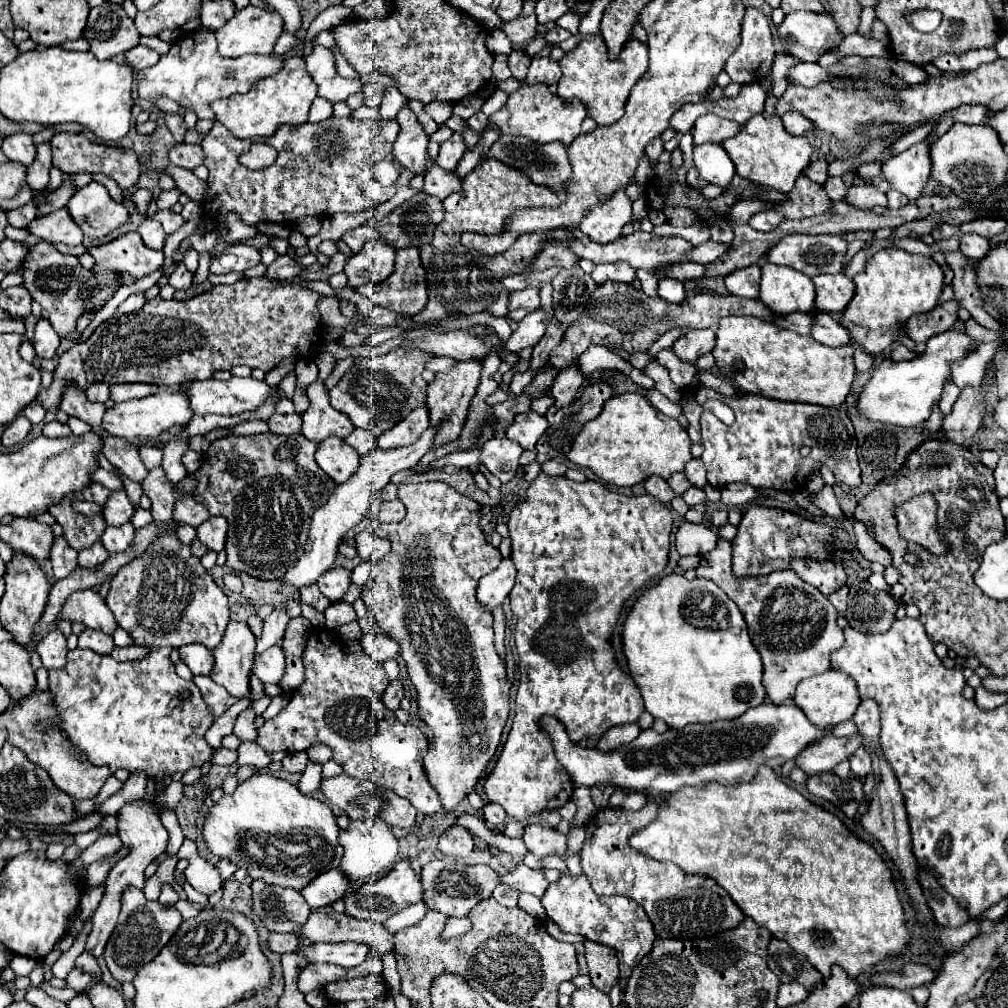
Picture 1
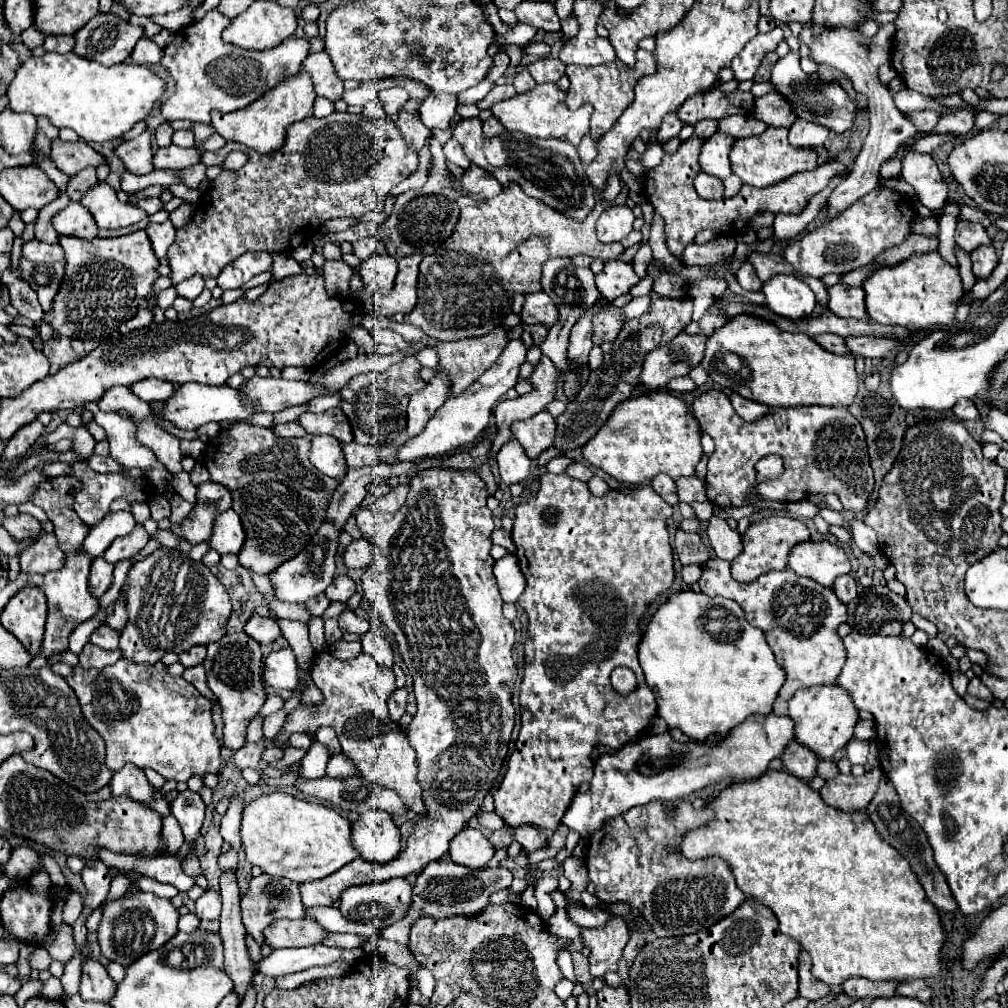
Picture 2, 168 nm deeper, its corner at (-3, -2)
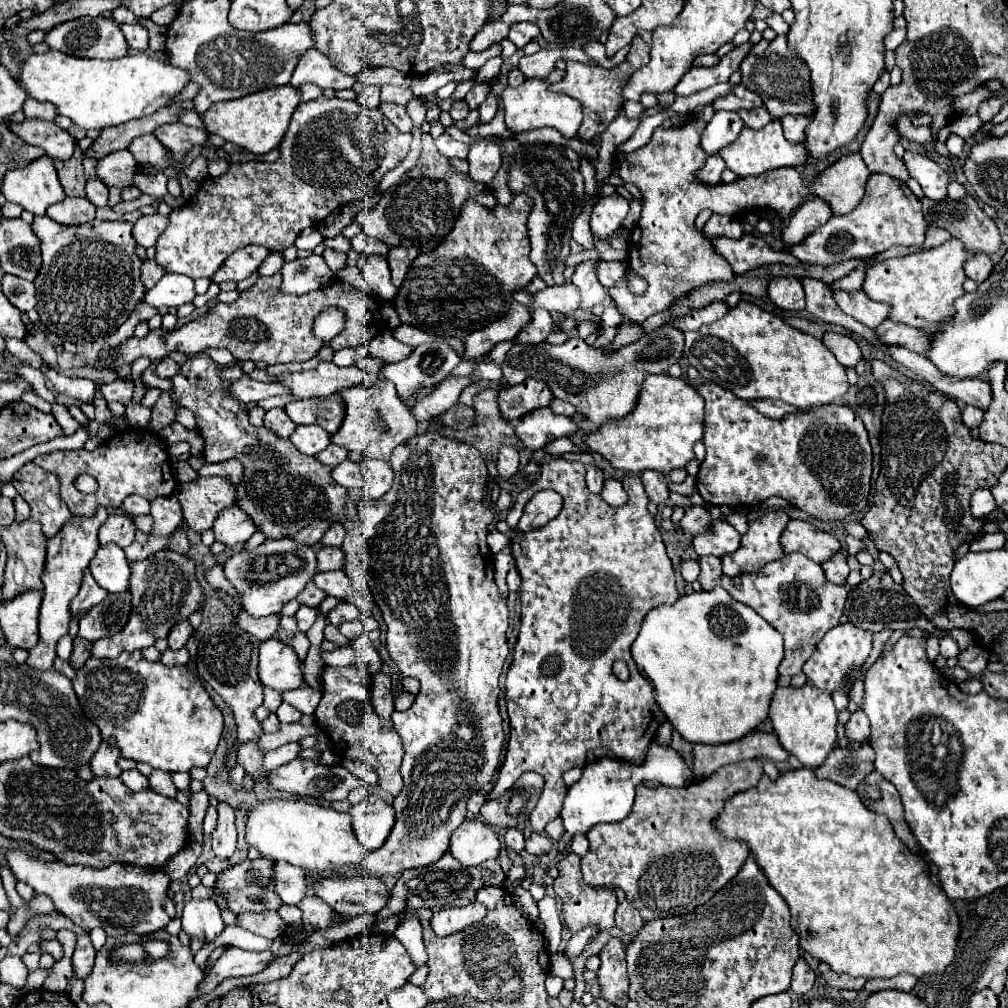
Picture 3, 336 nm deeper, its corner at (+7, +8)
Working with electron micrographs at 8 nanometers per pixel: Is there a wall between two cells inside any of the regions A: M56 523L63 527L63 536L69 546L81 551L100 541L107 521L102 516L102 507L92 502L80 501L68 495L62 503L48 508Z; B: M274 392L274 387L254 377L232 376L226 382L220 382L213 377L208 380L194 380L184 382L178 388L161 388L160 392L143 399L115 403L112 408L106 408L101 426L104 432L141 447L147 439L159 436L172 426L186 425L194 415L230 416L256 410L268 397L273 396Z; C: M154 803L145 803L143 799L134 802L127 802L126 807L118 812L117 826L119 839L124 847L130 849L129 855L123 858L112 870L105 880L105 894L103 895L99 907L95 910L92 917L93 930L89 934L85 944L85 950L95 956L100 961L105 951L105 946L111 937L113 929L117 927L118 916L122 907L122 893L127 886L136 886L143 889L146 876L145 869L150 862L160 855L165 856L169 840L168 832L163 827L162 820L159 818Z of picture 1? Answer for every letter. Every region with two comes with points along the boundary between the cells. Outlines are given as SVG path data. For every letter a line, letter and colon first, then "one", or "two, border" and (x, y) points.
A: two, border (76, 498), (72, 506), (78, 511), (86, 514), (101, 513)
B: two, border (176, 388), (186, 397), (189, 407), (194, 414)
C: one

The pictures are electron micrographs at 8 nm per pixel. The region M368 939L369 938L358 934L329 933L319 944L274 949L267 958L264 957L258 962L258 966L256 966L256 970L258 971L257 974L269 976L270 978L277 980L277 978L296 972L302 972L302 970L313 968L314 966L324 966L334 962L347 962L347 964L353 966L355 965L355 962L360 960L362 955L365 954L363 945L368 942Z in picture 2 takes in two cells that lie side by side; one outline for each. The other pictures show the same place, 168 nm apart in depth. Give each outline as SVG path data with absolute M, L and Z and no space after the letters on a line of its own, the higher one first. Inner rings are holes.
M329 933L319 944L342 949L363 948L363 945L368 942L368 939L358 934Z
M315 944L303 947L281 947L272 950L256 966L257 974L276 979L292 973L302 972L314 966L334 962L347 962L353 966L365 954L363 948L342 949Z

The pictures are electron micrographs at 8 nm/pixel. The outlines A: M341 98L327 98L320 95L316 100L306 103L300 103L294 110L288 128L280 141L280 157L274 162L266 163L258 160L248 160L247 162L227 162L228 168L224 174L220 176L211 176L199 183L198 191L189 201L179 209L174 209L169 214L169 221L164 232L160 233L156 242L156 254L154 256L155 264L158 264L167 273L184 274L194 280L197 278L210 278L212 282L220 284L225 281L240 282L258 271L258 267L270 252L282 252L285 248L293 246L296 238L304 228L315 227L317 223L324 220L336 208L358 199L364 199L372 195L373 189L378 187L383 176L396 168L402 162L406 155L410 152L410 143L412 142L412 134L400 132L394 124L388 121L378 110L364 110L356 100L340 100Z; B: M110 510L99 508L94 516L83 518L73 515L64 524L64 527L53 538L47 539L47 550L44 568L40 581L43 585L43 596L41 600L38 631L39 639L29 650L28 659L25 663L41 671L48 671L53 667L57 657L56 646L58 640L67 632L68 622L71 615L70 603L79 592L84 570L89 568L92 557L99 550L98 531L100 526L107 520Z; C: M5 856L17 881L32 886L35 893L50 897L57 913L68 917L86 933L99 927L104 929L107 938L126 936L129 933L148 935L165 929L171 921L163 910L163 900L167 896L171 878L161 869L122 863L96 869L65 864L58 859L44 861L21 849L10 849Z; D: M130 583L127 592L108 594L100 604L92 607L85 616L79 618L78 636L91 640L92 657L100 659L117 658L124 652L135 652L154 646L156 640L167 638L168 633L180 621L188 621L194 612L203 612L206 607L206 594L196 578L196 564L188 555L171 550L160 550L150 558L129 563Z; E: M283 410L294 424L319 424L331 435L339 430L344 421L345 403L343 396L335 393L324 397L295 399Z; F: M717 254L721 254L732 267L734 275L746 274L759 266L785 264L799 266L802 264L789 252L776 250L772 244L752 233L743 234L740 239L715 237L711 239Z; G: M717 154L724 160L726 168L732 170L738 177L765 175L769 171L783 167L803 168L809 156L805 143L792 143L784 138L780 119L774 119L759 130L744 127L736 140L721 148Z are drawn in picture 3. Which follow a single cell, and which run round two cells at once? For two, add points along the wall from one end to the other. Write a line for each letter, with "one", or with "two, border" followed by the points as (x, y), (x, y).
A: two, border (269, 252), (263, 246), (256, 243), (239, 247), (215, 270), (211, 276), (212, 278)
B: one
C: one
D: two, border (128, 590), (130, 608), (123, 626), (115, 634), (96, 639), (92, 642)
E: one
F: one
G: one

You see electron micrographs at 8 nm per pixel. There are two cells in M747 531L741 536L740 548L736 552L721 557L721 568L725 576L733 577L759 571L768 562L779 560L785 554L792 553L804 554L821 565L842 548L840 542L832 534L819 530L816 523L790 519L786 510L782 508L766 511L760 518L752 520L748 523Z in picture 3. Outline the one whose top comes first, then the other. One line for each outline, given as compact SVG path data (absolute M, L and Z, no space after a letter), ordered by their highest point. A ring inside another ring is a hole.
M778 508L748 523L748 532L742 534L740 548L721 557L724 575L733 577L756 572L768 562L785 556L779 540L788 521L786 510Z
M790 519L779 541L785 554L804 554L820 565L842 548L832 534L819 530L814 522L801 519Z

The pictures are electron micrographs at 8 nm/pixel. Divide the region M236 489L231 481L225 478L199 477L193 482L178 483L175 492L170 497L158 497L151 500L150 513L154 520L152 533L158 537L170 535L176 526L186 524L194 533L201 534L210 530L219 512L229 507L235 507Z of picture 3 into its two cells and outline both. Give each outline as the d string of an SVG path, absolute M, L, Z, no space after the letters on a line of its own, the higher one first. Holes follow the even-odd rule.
M199 477L187 484L178 483L173 495L182 507L183 524L202 535L212 528L219 512L235 507L236 489L225 478Z
M175 495L158 497L151 500L150 513L154 520L152 533L158 537L170 535L183 521L182 507Z

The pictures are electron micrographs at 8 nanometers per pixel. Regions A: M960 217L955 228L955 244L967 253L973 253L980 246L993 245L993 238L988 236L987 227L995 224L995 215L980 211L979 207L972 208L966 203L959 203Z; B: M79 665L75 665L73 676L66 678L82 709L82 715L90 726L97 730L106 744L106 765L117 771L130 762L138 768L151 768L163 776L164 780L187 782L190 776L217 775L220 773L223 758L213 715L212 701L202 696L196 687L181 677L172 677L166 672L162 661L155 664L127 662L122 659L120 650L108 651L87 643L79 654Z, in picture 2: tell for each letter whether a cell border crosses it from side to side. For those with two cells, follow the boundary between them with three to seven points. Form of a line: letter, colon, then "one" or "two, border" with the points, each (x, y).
A: two, border (959, 219), (965, 218), (970, 221), (980, 222), (986, 227)
B: two, border (121, 659), (97, 669), (84, 669), (78, 665)

